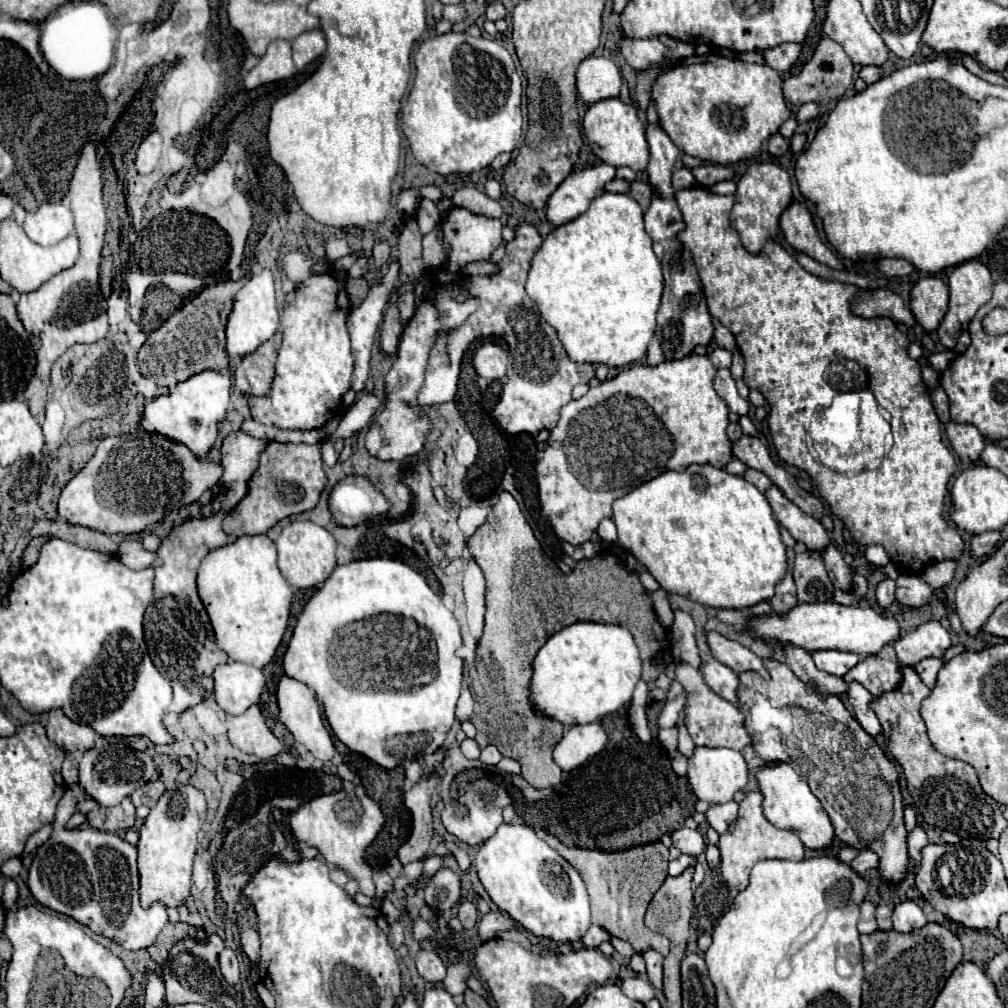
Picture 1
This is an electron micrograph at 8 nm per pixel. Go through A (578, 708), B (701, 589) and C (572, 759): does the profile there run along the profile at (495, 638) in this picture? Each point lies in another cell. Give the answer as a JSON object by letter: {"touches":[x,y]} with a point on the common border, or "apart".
{"A":{"touches":[554,634]},"B":{"touches":[613,554]},"C":{"touches":[552,752]}}

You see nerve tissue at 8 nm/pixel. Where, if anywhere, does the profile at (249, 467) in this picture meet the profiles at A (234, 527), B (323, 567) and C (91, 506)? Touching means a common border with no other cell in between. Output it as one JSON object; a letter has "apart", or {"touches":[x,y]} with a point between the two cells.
{"A":{"touches":[253,472]},"B":"apart","C":{"touches":[222,471]}}

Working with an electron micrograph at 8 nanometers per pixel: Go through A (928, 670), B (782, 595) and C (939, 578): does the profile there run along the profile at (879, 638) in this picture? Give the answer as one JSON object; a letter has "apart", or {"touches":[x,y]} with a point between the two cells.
{"A":"apart","B":{"touches":[785,612]},"C":"apart"}

